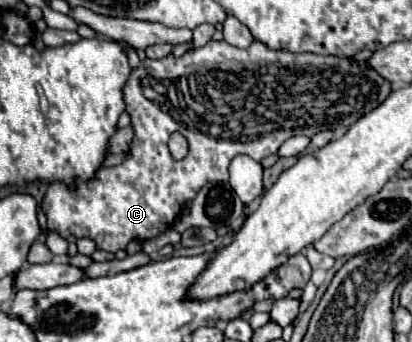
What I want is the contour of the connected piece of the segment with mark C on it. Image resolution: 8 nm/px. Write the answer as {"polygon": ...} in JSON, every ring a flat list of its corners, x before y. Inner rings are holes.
{"polygon":[[208,41,204,47,184,53,180,59,174,55,146,59,130,73,122,89,126,113,130,115,134,129,128,157,116,167,100,167,94,173,94,179,74,179,72,185,60,181,50,183,42,201,42,209,48,215,48,229,62,237,88,237,96,243,96,249,110,253,126,249,134,239,152,239,174,225,182,207,194,199,202,185,210,181,226,181,228,165,236,155,248,155,260,161,276,153,278,147,294,135,314,137,316,133,336,129,338,125,350,127,362,115,376,109,390,91,390,83,366,63,334,55,324,57,314,53,274,51,258,41,248,49,232,47,226,41],[176,131,188,139,190,147,182,161,174,161,166,145]]}

